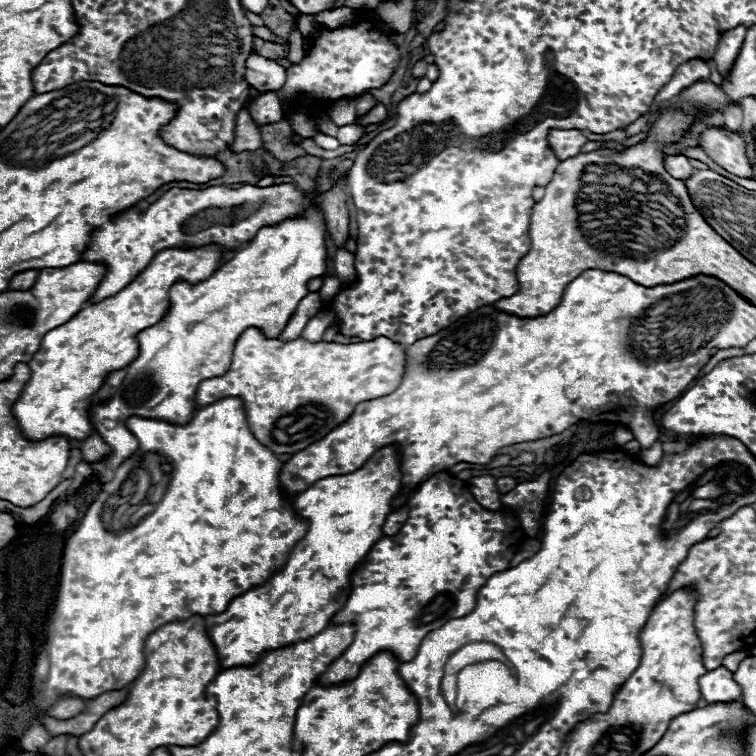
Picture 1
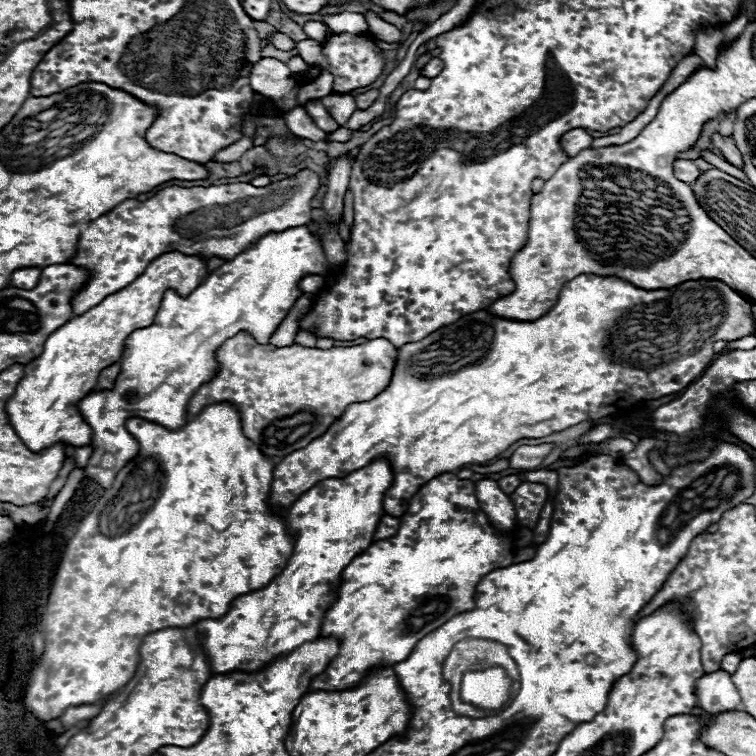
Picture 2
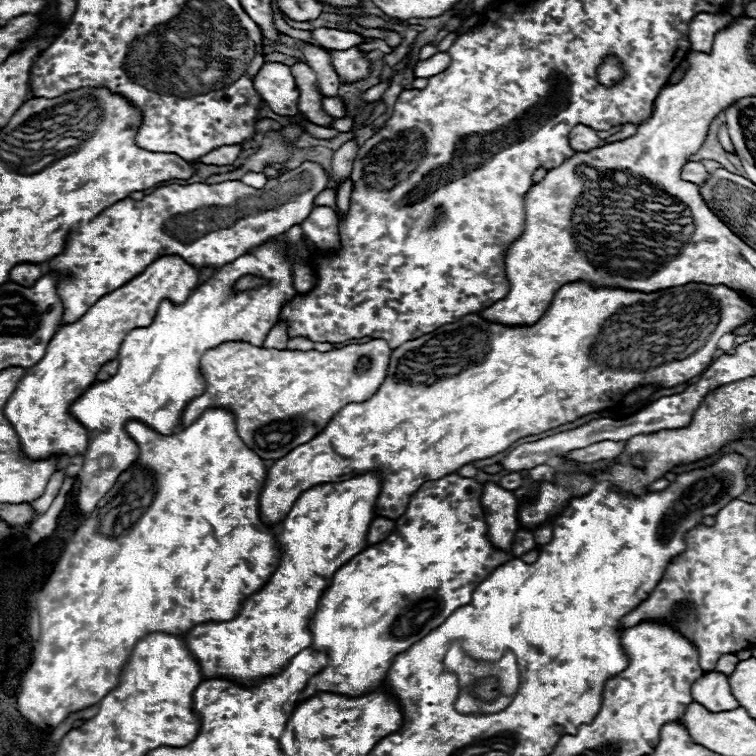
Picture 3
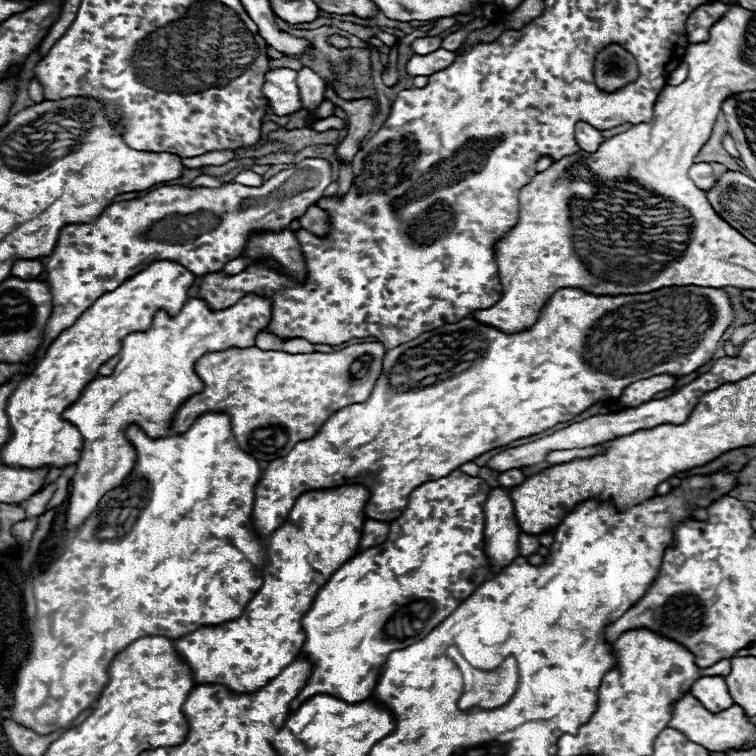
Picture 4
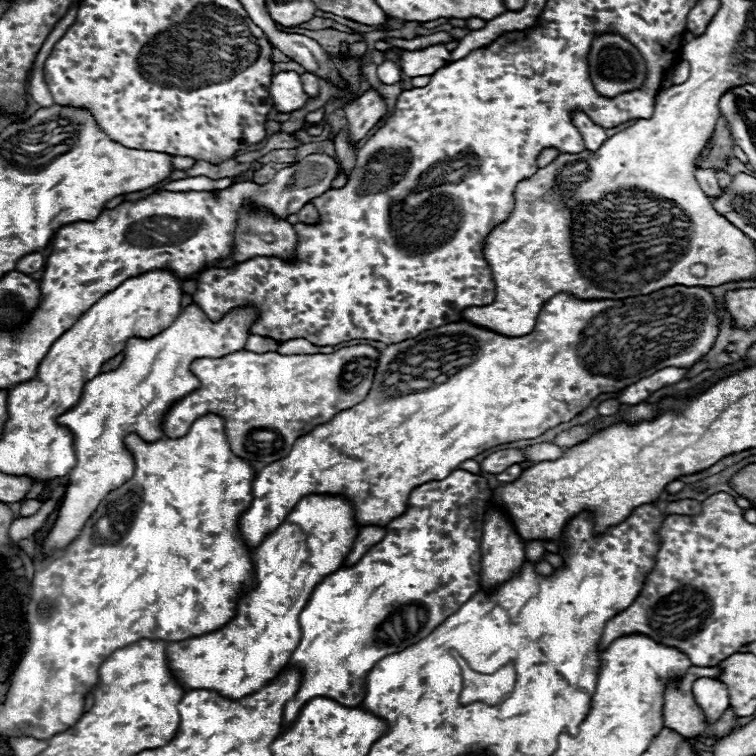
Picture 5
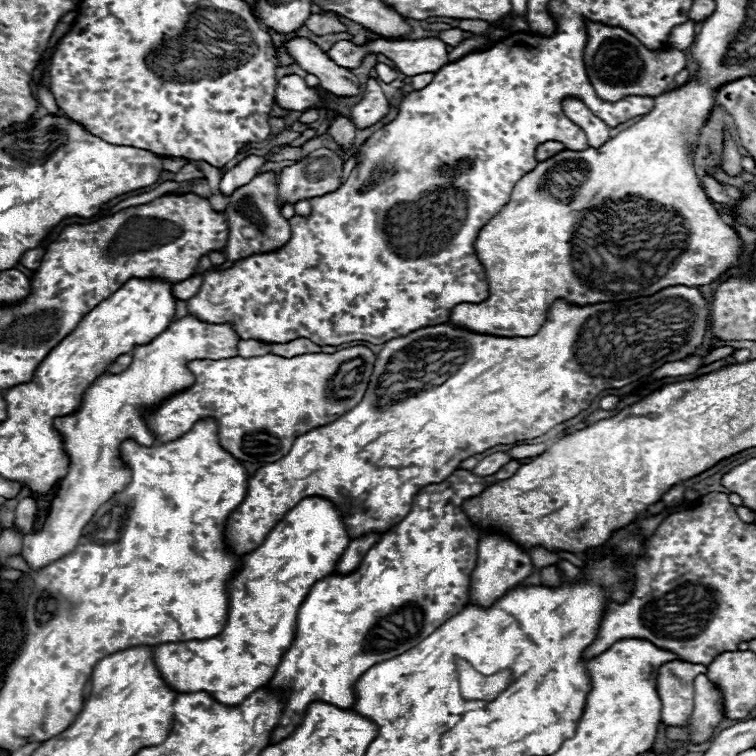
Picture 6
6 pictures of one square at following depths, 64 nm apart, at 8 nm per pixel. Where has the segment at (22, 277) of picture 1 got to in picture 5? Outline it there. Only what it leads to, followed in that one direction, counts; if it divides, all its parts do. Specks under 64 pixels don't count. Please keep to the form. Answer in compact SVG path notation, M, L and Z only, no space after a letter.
M32 252L32 254L28 254L16 262L16 270L20 270L22 274L38 272L38 270L42 270L42 266L44 266L42 252Z

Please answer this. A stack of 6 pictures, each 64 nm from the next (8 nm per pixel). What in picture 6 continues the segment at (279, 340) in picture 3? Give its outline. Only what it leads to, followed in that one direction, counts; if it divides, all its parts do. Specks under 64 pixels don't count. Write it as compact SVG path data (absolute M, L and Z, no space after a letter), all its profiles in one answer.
M242 340L236 350L238 350L238 354L242 358L252 358L252 356L268 354L270 352L270 344L264 344L264 342L258 342L258 340Z

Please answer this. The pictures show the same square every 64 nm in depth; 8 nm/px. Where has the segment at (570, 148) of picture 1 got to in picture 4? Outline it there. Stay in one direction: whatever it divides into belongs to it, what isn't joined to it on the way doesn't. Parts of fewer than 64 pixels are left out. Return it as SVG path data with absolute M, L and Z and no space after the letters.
M578 122L576 124L576 140L582 150L586 152L596 152L596 148L604 142L604 136L600 130L590 126L588 122Z

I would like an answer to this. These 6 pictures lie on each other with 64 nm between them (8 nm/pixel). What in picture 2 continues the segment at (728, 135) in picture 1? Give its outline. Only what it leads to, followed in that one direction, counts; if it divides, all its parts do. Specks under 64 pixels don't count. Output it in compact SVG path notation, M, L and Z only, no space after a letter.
M714 134L714 142L716 142L716 146L722 150L724 158L726 158L730 164L742 168L742 156L740 156L740 152L738 152L738 148L736 148L736 144L734 144L732 138L722 138L720 134Z

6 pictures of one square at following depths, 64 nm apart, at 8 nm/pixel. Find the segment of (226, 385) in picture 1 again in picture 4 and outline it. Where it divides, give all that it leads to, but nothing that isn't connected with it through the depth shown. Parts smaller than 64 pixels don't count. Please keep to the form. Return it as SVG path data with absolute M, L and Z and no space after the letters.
M366 342L342 348L338 352L322 354L288 354L288 352L274 352L274 350L258 350L256 346L250 348L230 348L226 352L204 354L196 364L194 370L204 382L204 390L200 394L190 396L174 414L172 418L172 434L184 434L192 422L206 414L206 412L222 412L230 416L232 434L238 446L254 456L260 462L272 462L276 458L284 458L296 442L312 438L320 426L340 408L350 404L360 404L368 400L374 382L382 370L382 358L386 348L380 342Z

